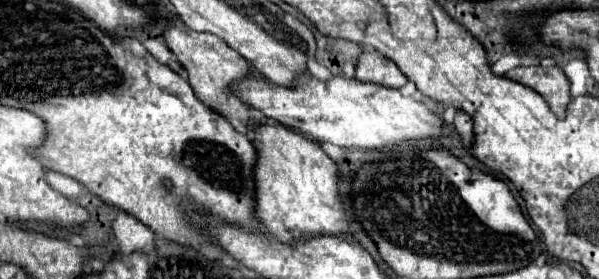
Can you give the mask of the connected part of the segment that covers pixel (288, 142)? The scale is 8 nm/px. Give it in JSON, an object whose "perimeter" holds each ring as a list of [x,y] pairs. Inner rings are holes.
{"perimeter":[[[264,122],[260,124],[260,132],[250,132],[250,136],[258,152],[254,180],[256,180],[256,216],[260,216],[262,228],[286,244],[294,244],[294,240],[302,240],[314,234],[348,236],[348,224],[344,220],[344,206],[338,198],[338,168],[322,152],[322,148],[316,142],[308,140],[304,134],[292,128],[286,128],[282,124]]]}

